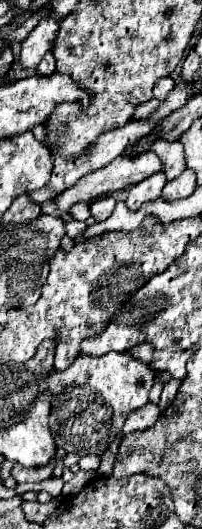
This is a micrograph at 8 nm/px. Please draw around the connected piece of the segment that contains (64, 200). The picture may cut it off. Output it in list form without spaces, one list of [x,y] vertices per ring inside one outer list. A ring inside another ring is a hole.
[[[146,152],[138,158],[120,156],[112,160],[108,166],[104,166],[102,170],[84,176],[76,186],[56,196],[56,206],[60,212],[68,212],[68,208],[76,202],[92,202],[102,194],[124,190],[160,170],[162,170],[162,162],[154,152]]]

